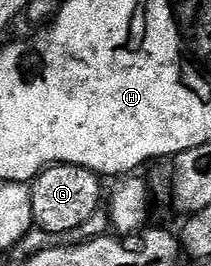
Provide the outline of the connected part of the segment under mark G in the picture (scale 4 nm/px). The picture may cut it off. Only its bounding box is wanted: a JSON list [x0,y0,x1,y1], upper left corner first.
[30,165,104,235]

